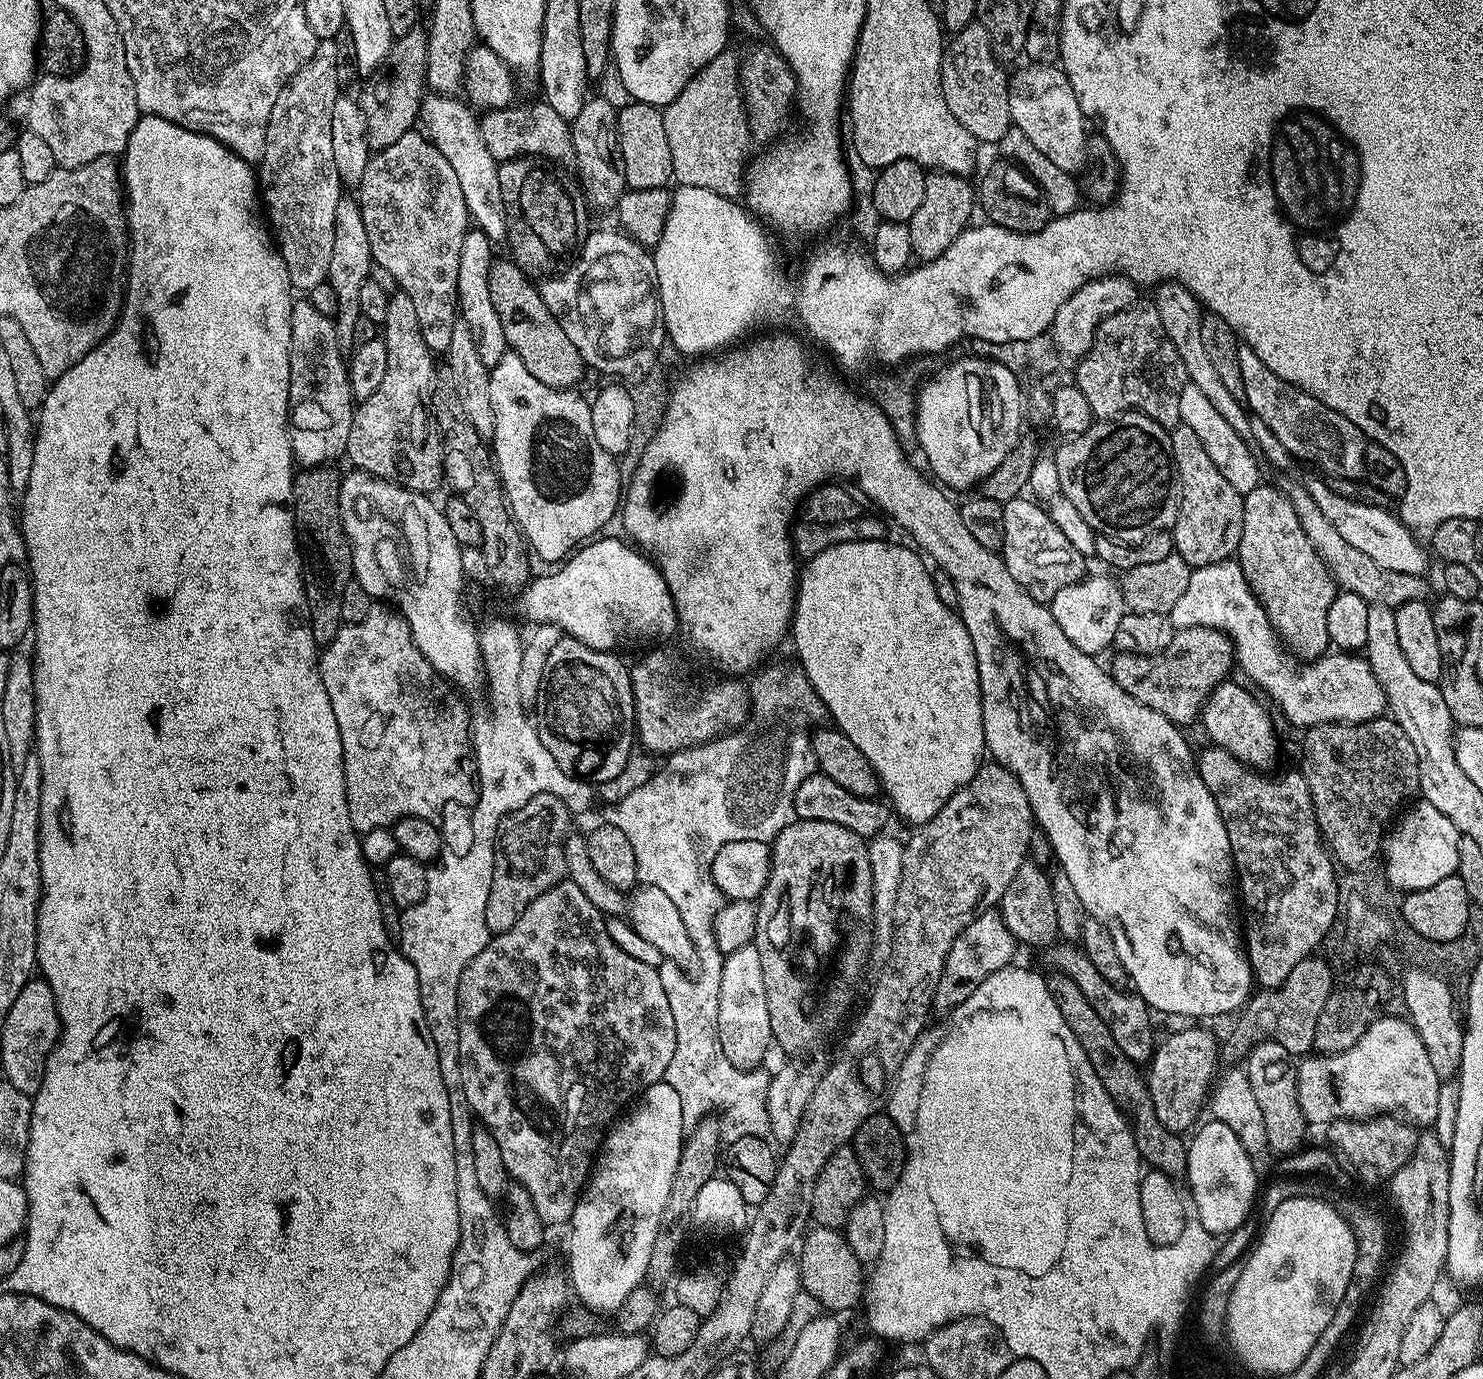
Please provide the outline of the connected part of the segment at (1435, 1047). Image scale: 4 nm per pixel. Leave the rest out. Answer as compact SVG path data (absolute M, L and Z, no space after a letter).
M1410 966L1402 974L1402 994L1410 998L1412 1009L1407 1014L1409 1023L1422 1038L1430 1057L1430 1064L1440 1080L1444 1081L1446 1068L1452 1064L1461 1066L1464 1027L1462 1016L1456 1010L1454 996L1447 982L1435 971L1425 967Z

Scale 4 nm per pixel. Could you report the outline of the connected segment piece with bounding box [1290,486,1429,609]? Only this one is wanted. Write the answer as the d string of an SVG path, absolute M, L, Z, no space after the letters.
M1296 486L1296 489L1291 489L1290 495L1294 510L1298 514L1298 520L1302 522L1302 530L1306 530L1306 538L1310 538L1314 550L1331 572L1332 579L1343 591L1358 594L1369 604L1381 604L1395 609L1402 607L1406 602L1429 599L1428 584L1424 581L1423 575L1411 576L1410 574L1398 574L1396 570L1382 570L1378 562L1366 558L1366 554L1362 554L1360 550L1354 550L1354 546L1350 546L1350 542L1346 542L1346 538L1342 538L1342 534L1338 534L1334 526L1330 526L1322 510L1318 510L1318 506L1303 487Z

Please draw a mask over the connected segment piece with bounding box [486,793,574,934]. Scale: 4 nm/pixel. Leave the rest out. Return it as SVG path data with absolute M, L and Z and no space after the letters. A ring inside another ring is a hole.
M539 793L536 797L530 798L530 806L540 806L540 812L534 812L534 816L550 816L556 822L556 846L544 846L544 852L496 852L496 865L494 866L494 874L492 875L492 885L490 886L490 898L486 898L486 924L489 933L499 934L510 930L510 926L514 926L514 922L518 922L520 915L526 910L526 906L530 906L530 902L534 902L534 898L538 898L546 890L550 890L555 884L565 879L568 867L566 866L566 854L564 853L564 842L570 835L570 829L574 816L569 812L568 808L562 802L562 798L556 797L550 793ZM546 802L554 802L554 808L544 808L548 806Z

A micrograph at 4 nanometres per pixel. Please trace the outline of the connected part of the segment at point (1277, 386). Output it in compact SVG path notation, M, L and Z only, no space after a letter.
M1241 343L1238 348L1238 363L1242 368L1242 381L1245 386L1243 401L1255 419L1266 422L1270 430L1274 430L1274 438L1286 446L1286 450L1297 461L1305 460L1308 464L1317 464L1321 473L1329 472L1332 476L1345 476L1352 480L1363 477L1364 450L1366 437L1354 422L1350 422L1334 409L1327 408L1321 400L1316 400L1290 382L1278 378L1250 346Z

